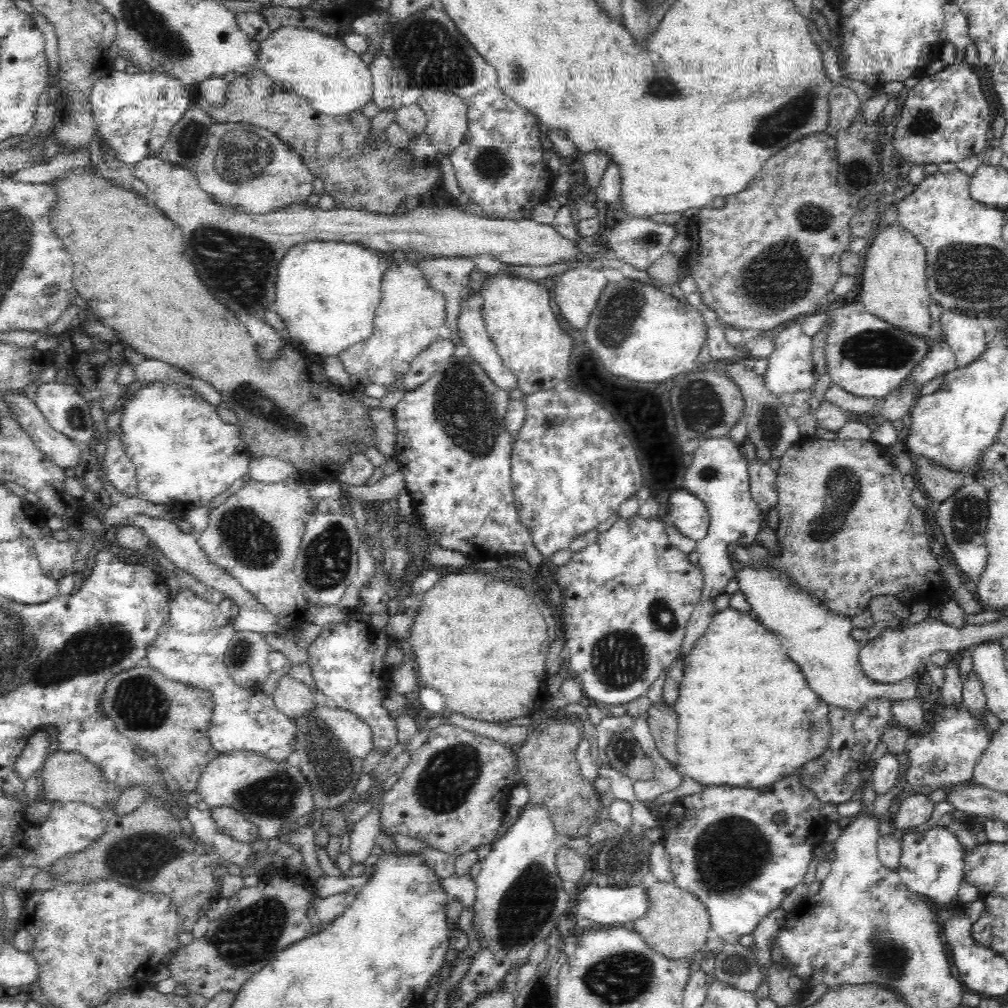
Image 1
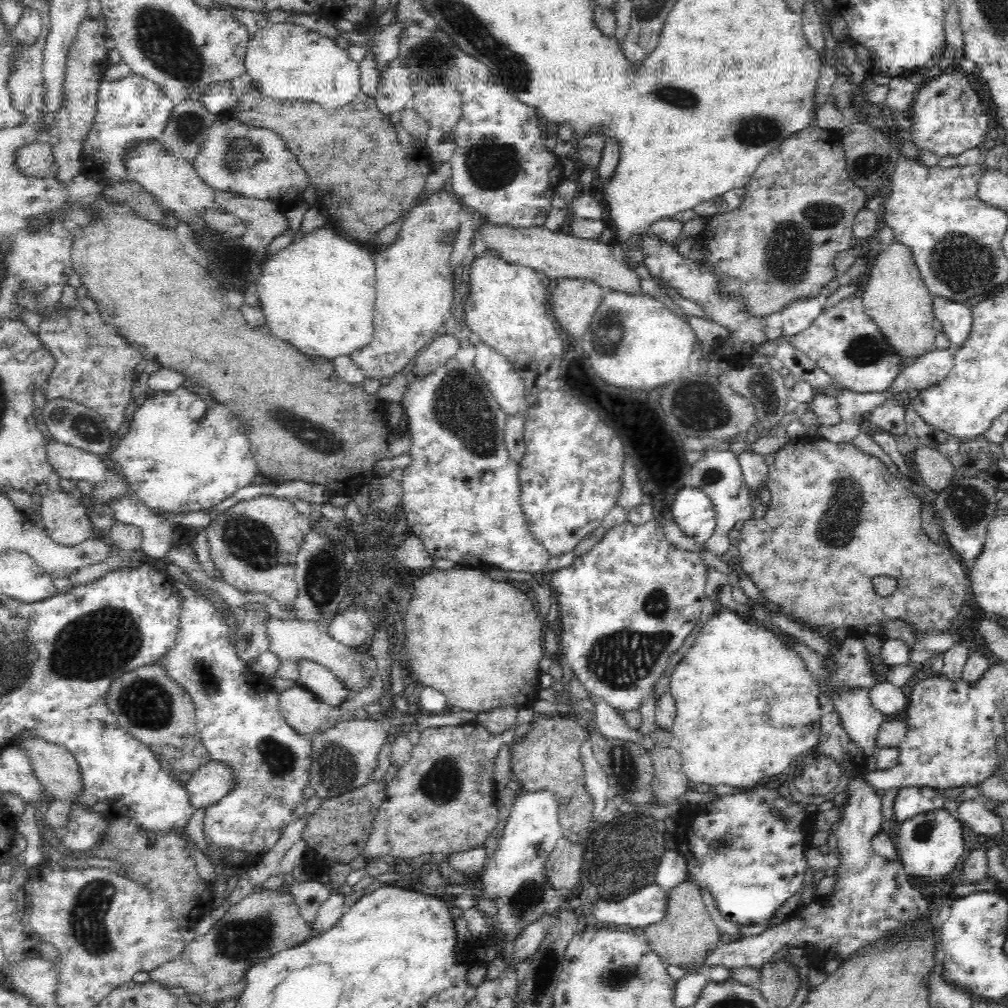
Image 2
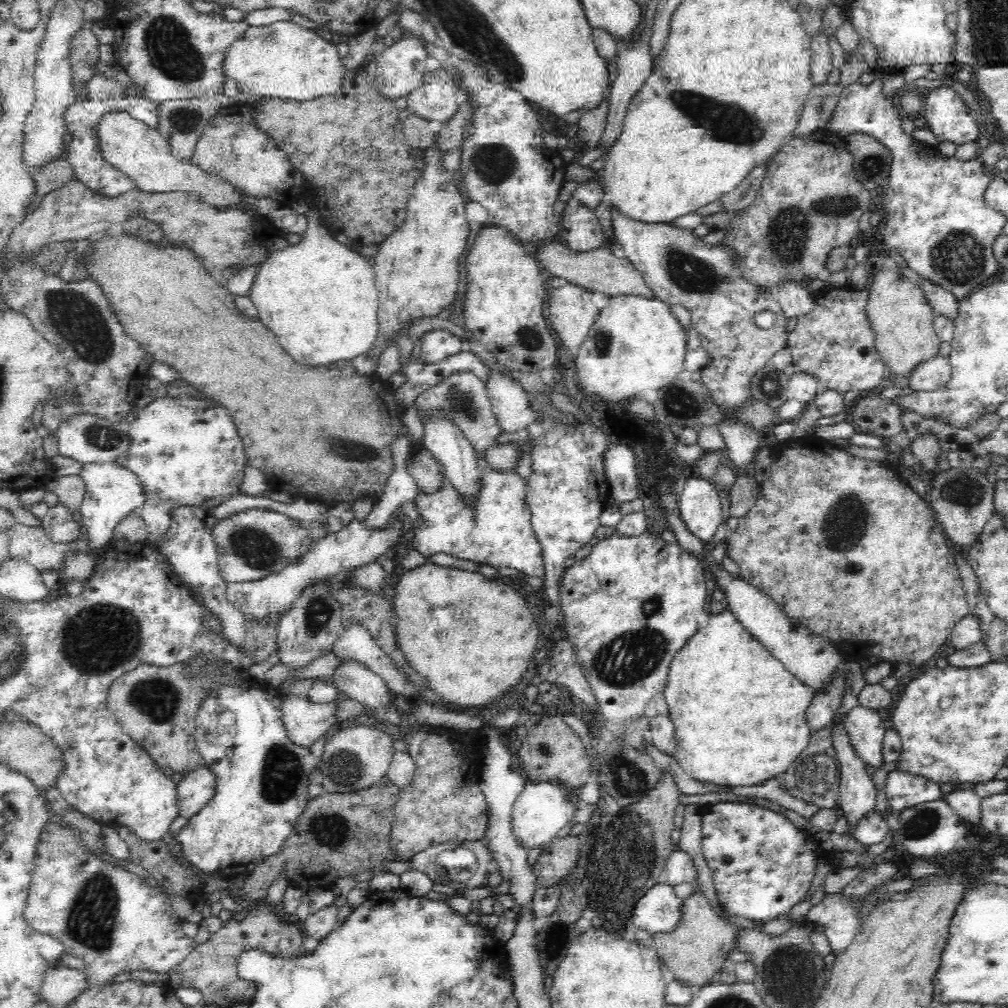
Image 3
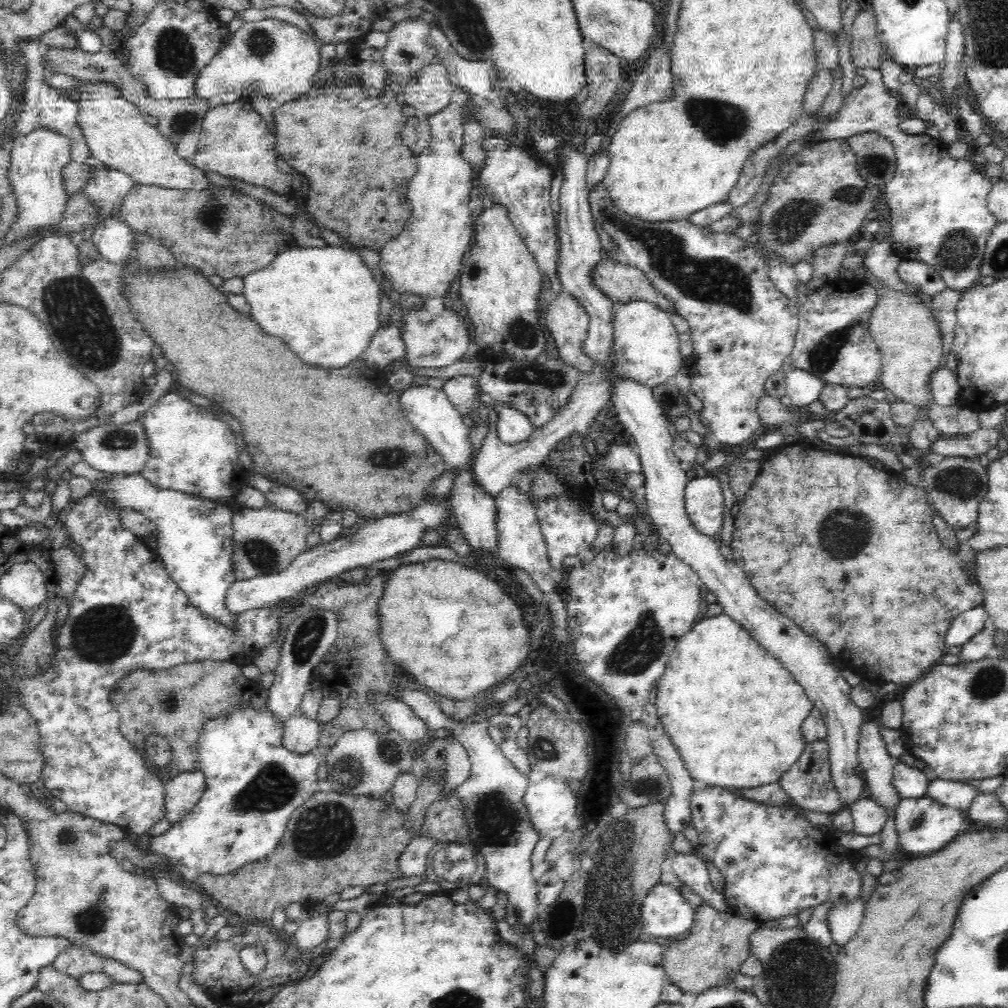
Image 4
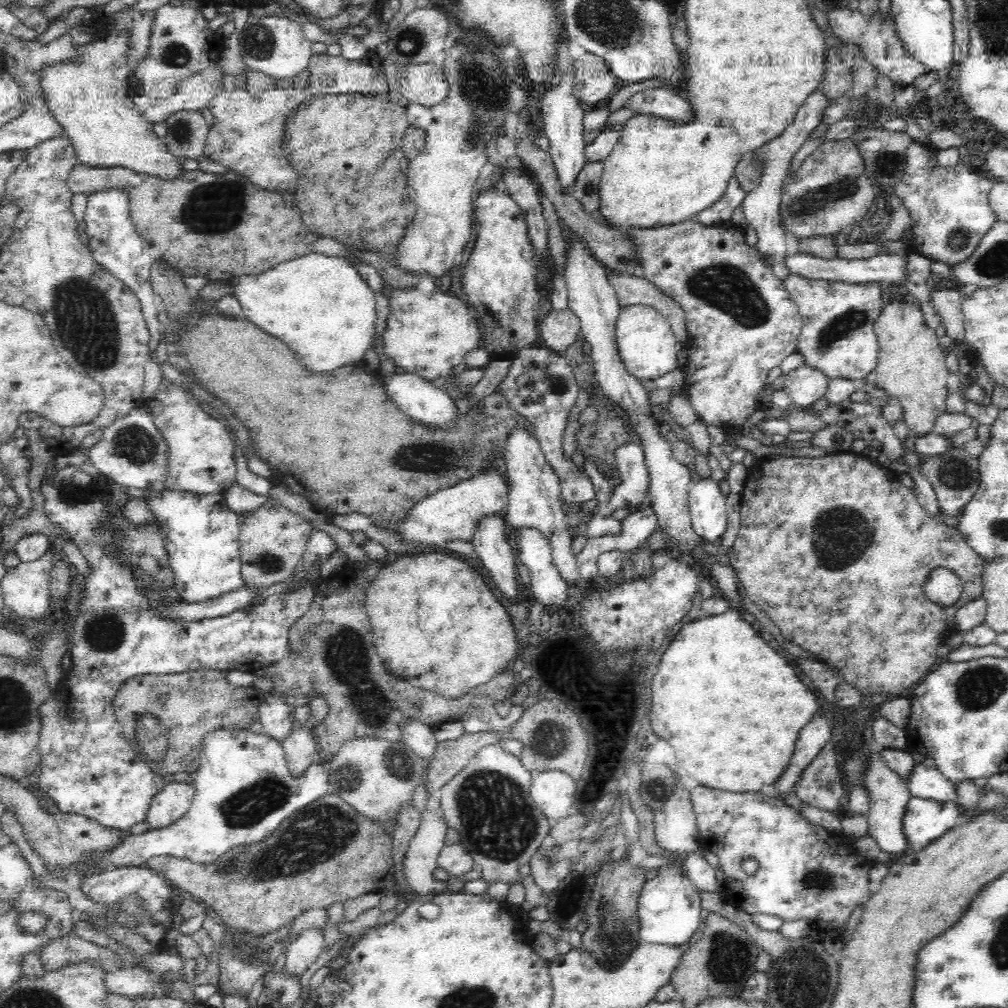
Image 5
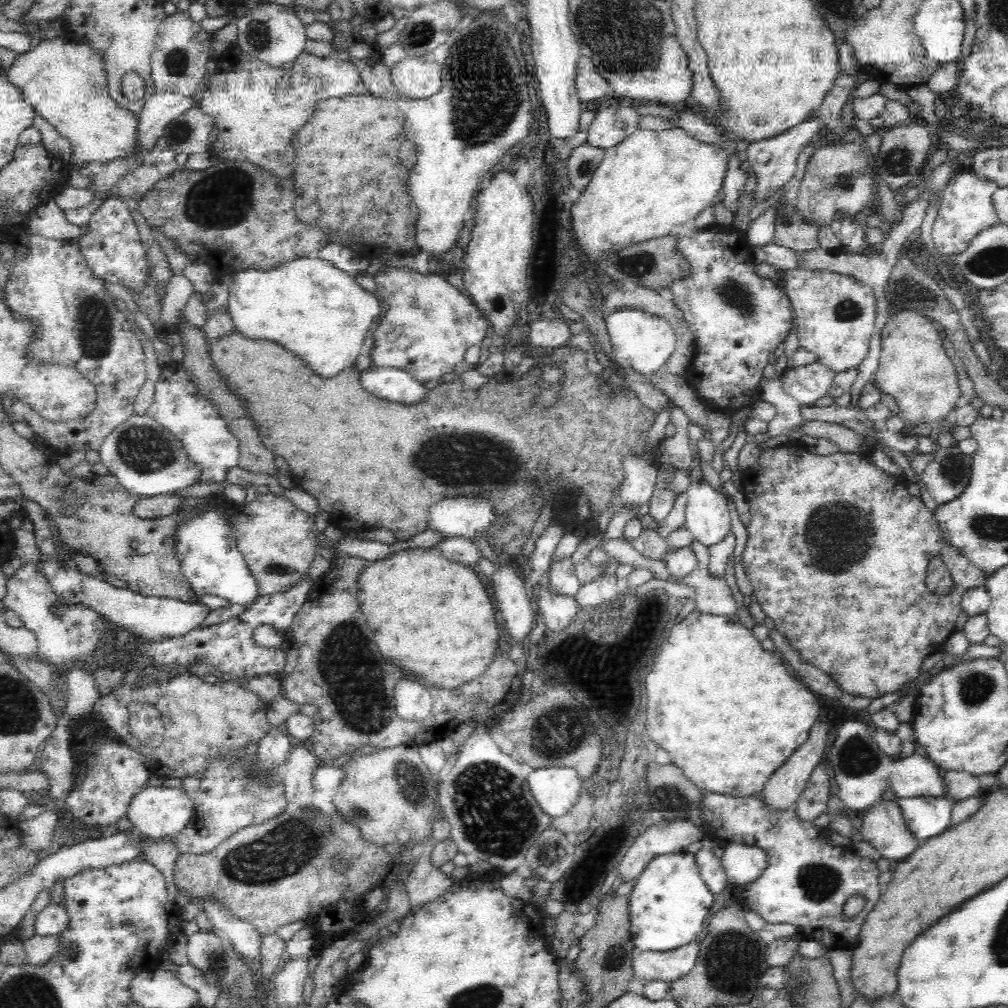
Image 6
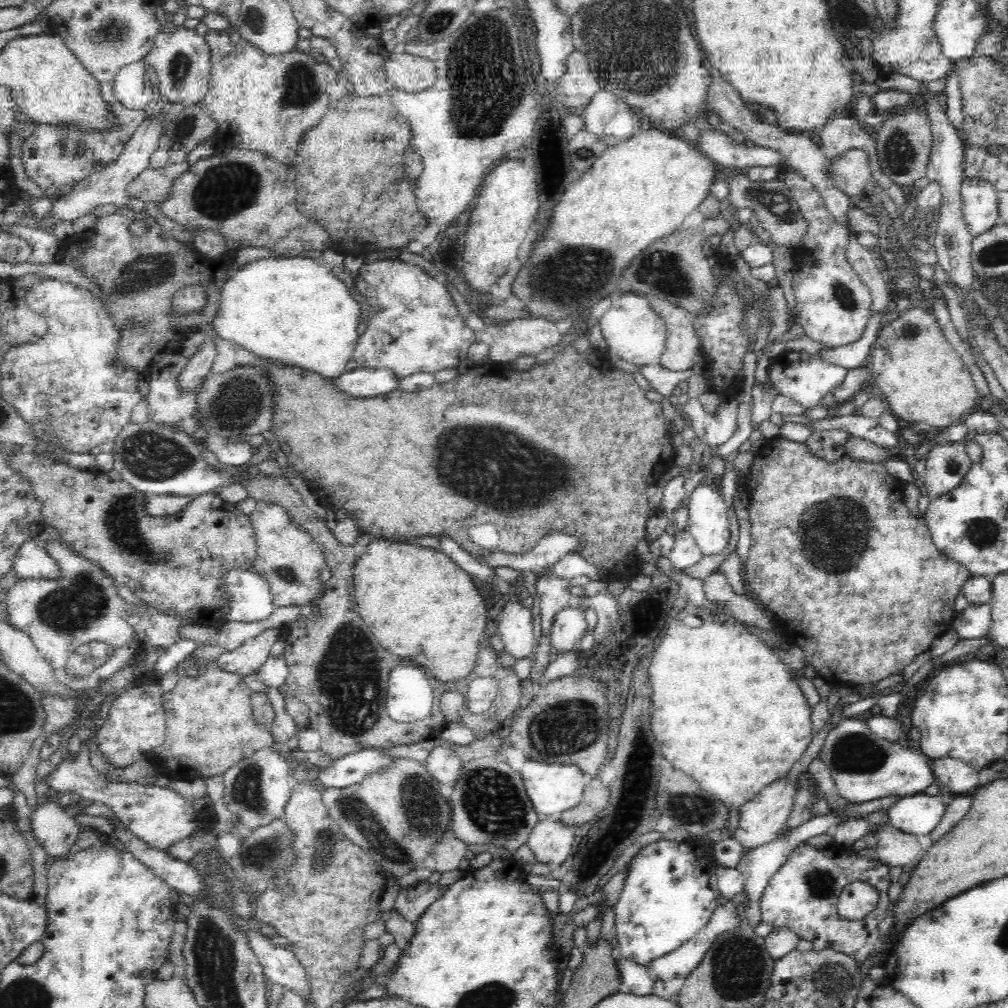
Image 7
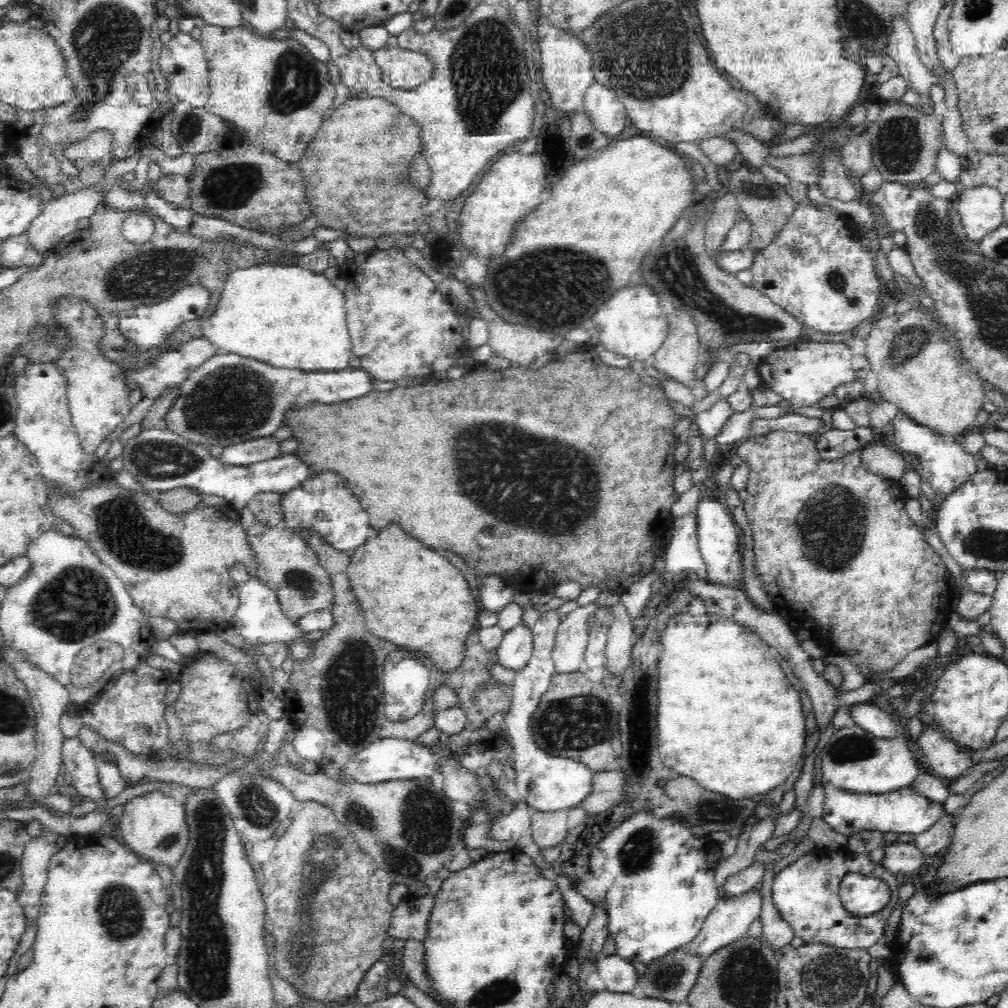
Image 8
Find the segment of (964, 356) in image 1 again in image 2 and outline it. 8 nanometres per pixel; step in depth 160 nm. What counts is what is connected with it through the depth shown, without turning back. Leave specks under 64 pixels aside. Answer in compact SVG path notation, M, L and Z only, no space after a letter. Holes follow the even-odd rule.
M933 298L933 314L940 320L944 334L950 340L949 351L956 355L972 332L972 312L963 303Z

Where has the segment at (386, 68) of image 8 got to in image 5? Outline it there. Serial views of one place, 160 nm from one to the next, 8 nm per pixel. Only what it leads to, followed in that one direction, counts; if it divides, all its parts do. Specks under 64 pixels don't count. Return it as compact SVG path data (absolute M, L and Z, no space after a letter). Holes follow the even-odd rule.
M431 62L408 66L397 82L402 96L424 108L440 104L449 92L444 69Z

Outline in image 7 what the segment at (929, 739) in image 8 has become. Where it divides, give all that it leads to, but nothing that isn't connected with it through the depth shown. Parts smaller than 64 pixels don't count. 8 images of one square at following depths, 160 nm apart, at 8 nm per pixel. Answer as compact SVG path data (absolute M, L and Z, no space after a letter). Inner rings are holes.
M952 758L931 762L936 783L953 796L969 796L980 785L978 771Z

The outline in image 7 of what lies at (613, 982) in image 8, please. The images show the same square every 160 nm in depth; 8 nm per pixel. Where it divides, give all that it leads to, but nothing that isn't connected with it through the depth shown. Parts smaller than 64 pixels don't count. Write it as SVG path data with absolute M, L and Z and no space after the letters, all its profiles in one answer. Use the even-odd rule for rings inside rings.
M621 958L618 960L618 967L620 967L620 975L622 975L620 992L632 993L640 996L654 994L656 982L654 982L654 978L648 973L646 965Z

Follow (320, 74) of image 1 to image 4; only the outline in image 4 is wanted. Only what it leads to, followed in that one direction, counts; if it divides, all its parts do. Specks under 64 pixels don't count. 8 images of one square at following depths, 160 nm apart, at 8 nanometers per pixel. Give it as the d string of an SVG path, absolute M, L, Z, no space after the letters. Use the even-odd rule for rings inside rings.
M266 18L263 20L244 23L230 39L230 42L220 50L210 64L200 72L198 80L196 80L196 97L206 97L206 99L214 98L224 92L241 92L243 99L250 99L250 92L254 92L254 96L269 97L272 94L284 94L284 92L292 92L292 94L306 94L311 92L316 86L316 76L320 72L322 66L322 56L320 56L320 47L317 40L312 34L306 34L293 23L281 21L276 18Z

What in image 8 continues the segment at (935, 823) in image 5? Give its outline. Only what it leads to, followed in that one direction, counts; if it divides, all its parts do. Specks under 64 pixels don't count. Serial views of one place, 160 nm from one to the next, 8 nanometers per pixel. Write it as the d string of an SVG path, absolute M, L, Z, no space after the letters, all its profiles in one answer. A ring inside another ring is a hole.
M823 781L822 820L834 831L848 837L860 830L879 830L882 833L894 831L904 834L920 834L936 822L951 806L932 802L920 794L914 793L910 786L886 795L852 794L836 789L832 784Z

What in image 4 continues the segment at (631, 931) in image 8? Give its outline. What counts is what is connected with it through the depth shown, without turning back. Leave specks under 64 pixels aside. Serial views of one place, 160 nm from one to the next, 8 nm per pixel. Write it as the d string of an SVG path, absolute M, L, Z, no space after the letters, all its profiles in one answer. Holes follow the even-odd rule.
M674 884L653 886L641 904L641 928L661 942L678 938L693 923L693 908Z

